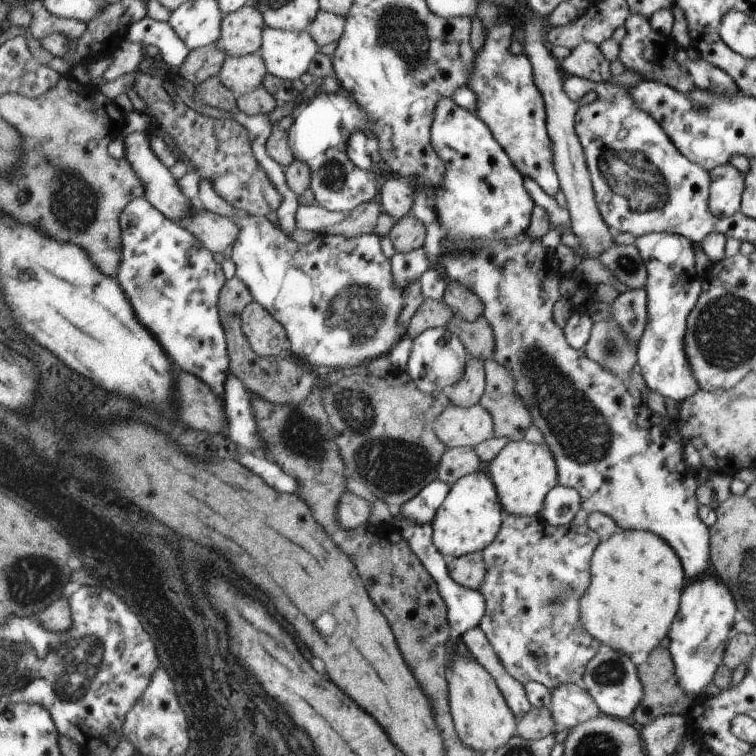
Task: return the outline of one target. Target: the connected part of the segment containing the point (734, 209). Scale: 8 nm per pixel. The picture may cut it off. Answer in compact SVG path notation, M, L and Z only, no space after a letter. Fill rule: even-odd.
M729 163L707 170L709 173L709 212L717 218L729 218L740 210L744 178Z

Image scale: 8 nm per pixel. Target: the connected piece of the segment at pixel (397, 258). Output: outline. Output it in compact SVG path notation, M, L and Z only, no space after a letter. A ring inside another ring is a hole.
M417 248L417 250L411 250L407 254L399 254L394 252L390 258L391 271L393 280L397 286L405 288L405 296L407 296L406 289L408 286L419 280L419 276L430 268L427 256L425 256L425 250L423 248Z

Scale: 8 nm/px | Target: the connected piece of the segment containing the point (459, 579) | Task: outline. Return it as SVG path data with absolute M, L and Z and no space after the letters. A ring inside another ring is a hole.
M479 552L448 558L446 561L448 576L453 582L469 589L480 588L481 580L484 580L487 569Z

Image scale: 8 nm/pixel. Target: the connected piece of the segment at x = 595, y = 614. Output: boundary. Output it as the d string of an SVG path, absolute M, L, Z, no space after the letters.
M618 530L597 544L589 560L589 586L577 602L581 628L599 644L625 656L641 651L651 653L679 613L683 580L685 575L680 560L661 537L643 530Z

